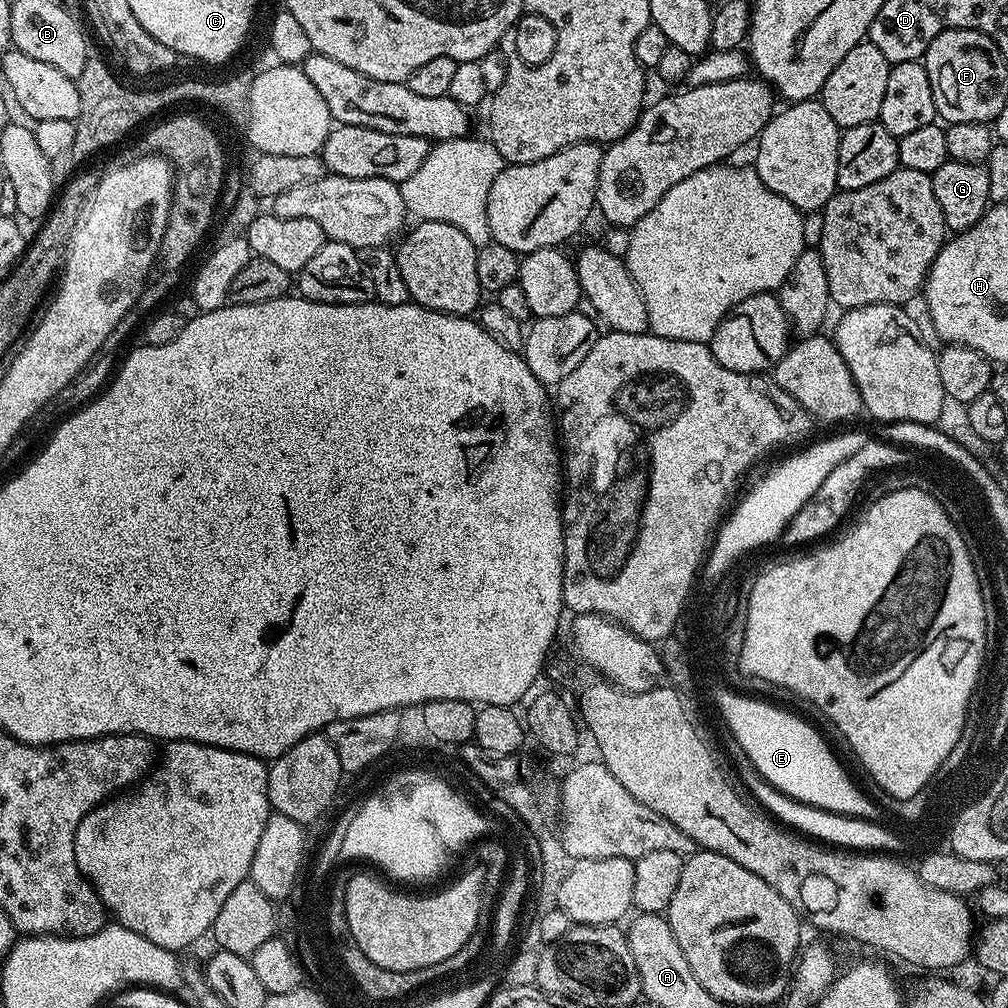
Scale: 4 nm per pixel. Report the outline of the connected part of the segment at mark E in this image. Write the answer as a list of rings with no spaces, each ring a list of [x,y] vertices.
[[[724,692],[715,697],[720,707],[720,716],[725,720],[727,731],[745,750],[746,755],[757,768],[758,774],[784,795],[800,800],[812,807],[840,813],[844,816],[860,817],[875,821],[876,808],[860,793],[860,788],[848,777],[832,748],[820,737],[816,728],[799,720],[784,708],[775,708],[764,700],[751,700],[736,692]]]

